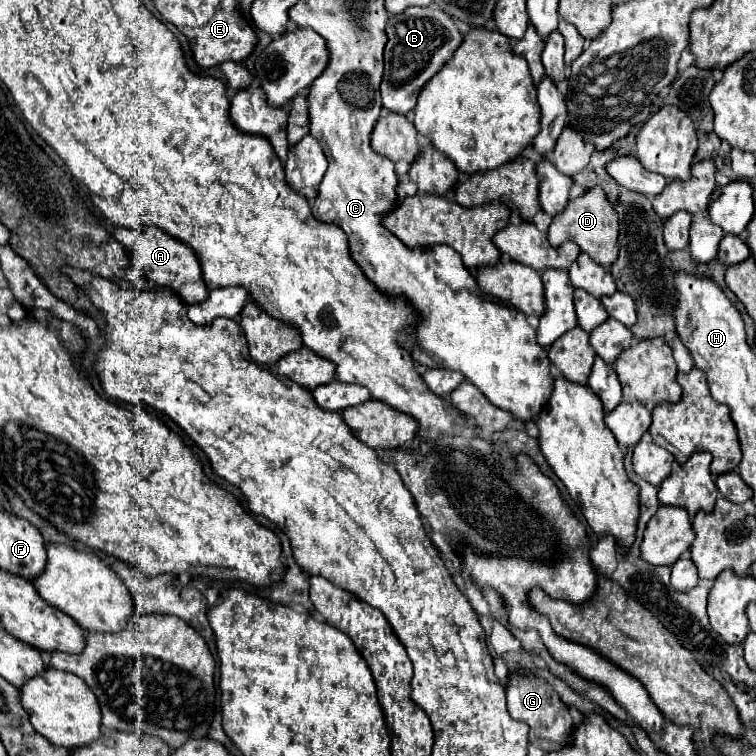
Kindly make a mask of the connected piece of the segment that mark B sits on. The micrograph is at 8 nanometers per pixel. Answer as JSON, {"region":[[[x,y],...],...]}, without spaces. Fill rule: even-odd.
{"region":[[[435,4],[419,8],[411,6],[401,14],[395,14],[387,22],[389,42],[385,44],[385,74],[381,82],[383,106],[397,114],[407,114],[415,108],[421,88],[447,64],[463,42],[463,34],[457,30],[453,18]]]}

